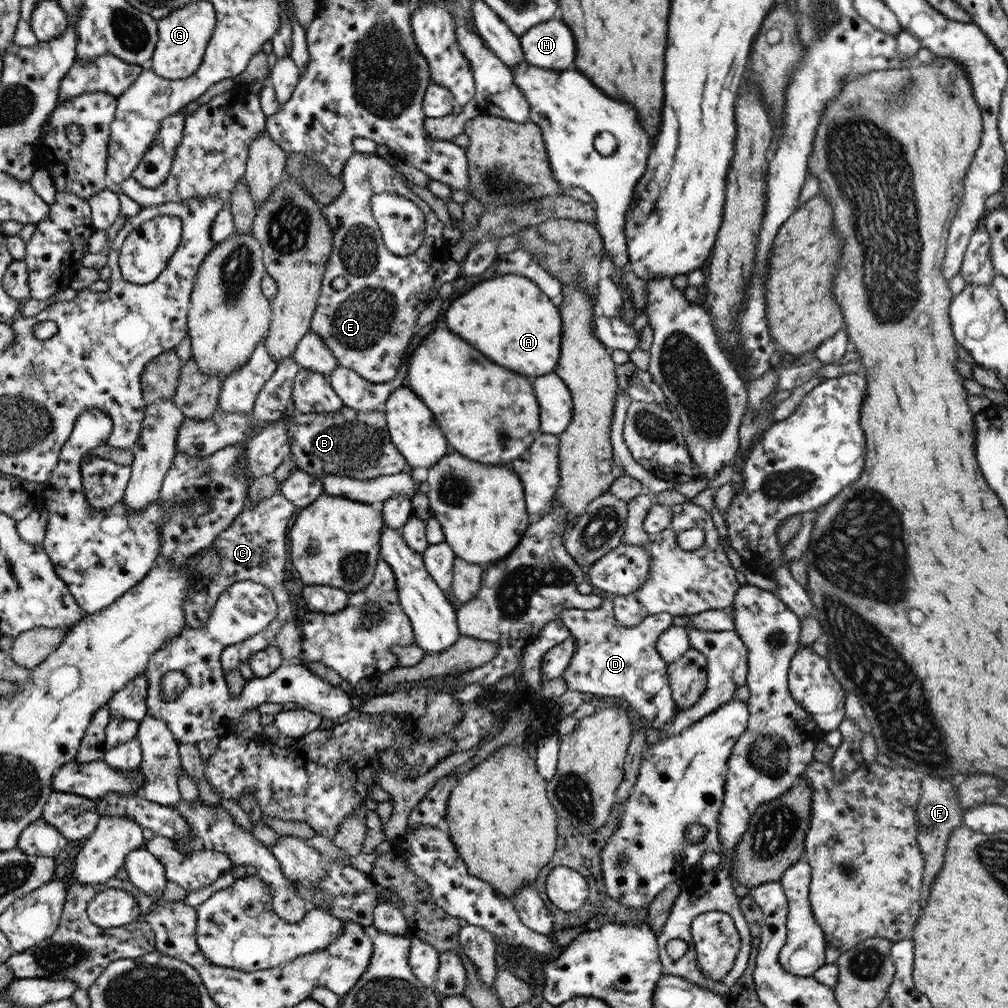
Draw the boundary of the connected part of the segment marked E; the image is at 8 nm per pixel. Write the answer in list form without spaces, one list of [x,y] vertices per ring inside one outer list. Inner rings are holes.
[[[354,151],[343,168],[342,180],[344,184],[342,193],[334,199],[332,204],[321,207],[321,211],[324,212],[329,225],[335,232],[335,238],[333,238],[332,253],[328,260],[327,270],[323,276],[319,302],[311,320],[311,330],[323,337],[324,344],[338,358],[339,364],[357,372],[364,380],[372,384],[387,383],[397,375],[406,349],[416,334],[415,324],[418,316],[430,303],[428,295],[432,290],[436,272],[451,260],[450,250],[448,250],[450,246],[442,235],[445,224],[432,212],[426,202],[408,189],[408,181],[405,180],[405,177],[386,160],[375,154],[366,155]],[[383,192],[409,198],[425,214],[425,239],[414,255],[396,257],[386,249],[381,230],[376,224],[376,218],[370,208],[372,195]],[[334,278],[344,278],[347,282],[346,288],[344,290],[334,289],[332,287]]]

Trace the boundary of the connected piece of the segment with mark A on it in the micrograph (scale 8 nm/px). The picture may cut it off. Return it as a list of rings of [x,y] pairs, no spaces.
[[[507,274],[484,279],[452,302],[446,324],[460,338],[492,362],[531,379],[554,373],[561,353],[562,321],[559,308],[525,276]]]

